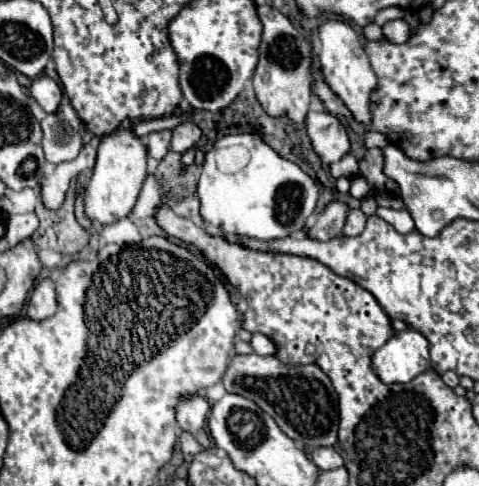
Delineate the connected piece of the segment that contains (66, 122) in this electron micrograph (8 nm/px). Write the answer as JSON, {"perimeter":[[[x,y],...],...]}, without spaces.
{"perimeter":[[[64,98],[54,114],[48,114],[42,120],[42,148],[46,160],[52,164],[60,164],[66,160],[74,160],[82,150],[82,132],[80,118],[72,104]]]}

